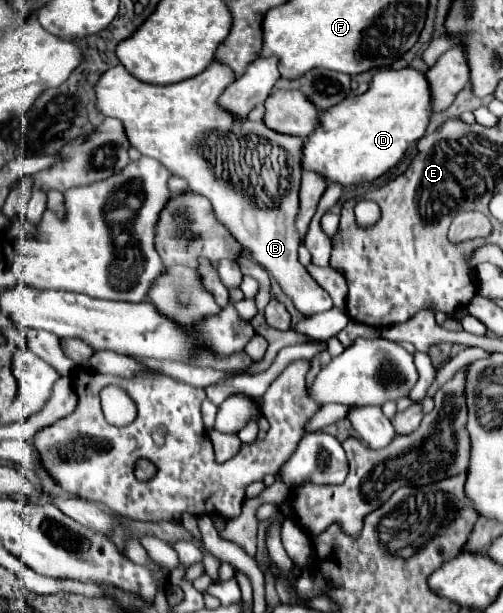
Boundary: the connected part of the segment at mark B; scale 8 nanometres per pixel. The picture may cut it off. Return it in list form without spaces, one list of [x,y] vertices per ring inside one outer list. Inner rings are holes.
[[[217,60],[199,76],[167,86],[145,84],[119,64],[107,70],[101,82],[97,82],[97,108],[105,116],[121,118],[133,148],[143,156],[159,160],[171,174],[185,178],[195,194],[209,198],[221,224],[241,246],[251,250],[253,260],[279,282],[303,316],[331,310],[333,302],[329,294],[313,282],[305,266],[297,260],[301,238],[295,230],[295,218],[299,214],[303,138],[279,134],[267,128],[265,122],[235,118],[219,106],[221,92],[233,80],[235,72]],[[211,132],[213,156],[203,146]],[[273,154],[279,154],[275,162]]]

